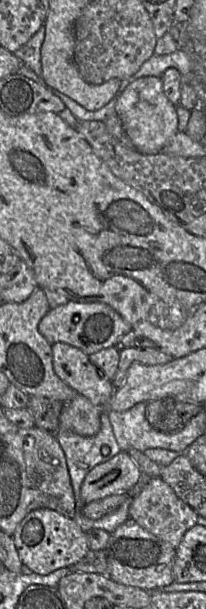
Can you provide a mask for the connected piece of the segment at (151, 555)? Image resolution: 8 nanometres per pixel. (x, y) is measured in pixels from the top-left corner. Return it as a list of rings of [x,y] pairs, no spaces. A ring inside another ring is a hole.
[[[131,518],[111,534],[104,551],[108,563],[108,576],[116,583],[155,592],[174,582],[173,564],[176,549]]]

